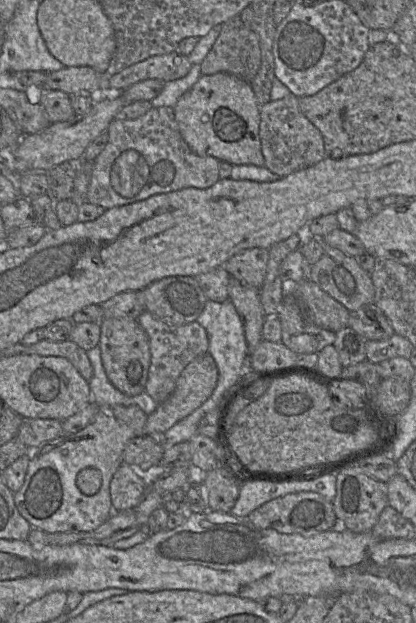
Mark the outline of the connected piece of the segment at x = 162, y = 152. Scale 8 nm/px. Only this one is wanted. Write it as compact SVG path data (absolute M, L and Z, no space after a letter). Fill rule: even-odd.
M152 107L144 115L135 119L114 119L106 131L108 142L93 161L93 171L85 200L105 210L184 188L206 189L220 179L219 160L211 156L199 156L189 148L180 134L171 107Z

